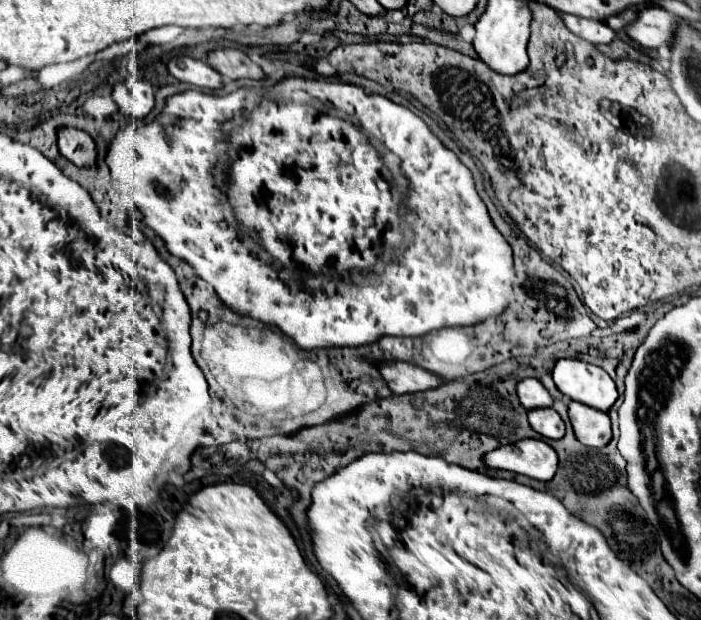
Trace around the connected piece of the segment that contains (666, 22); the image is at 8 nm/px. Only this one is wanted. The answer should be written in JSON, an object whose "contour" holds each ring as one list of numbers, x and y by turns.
{"contour":[[642,7,638,19,626,27,626,33,642,47,650,49,658,49,662,45,668,47,674,21,676,19,664,9]]}

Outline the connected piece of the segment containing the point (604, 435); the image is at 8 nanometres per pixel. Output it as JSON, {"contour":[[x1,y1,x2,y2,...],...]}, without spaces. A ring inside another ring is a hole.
{"contour":[[570,401,568,417,574,427,576,439,586,447,604,447,612,439,610,417,604,411,588,407,584,403]]}

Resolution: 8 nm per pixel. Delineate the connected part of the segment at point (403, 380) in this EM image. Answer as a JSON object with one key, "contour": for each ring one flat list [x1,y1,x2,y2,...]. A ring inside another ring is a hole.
{"contour":[[396,361,396,363,382,363,380,365,382,375,386,377,386,383,390,387,392,393,396,395,404,395,404,393,416,393,416,391,424,391,424,389,432,389,442,385,444,381,434,377,432,373,404,363,404,361]]}

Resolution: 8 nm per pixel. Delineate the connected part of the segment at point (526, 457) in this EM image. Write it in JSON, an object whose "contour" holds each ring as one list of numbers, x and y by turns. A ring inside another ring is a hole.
{"contour":[[522,439,494,449,484,463,494,469,506,469,538,481,550,481,558,469,558,455,542,439]]}

